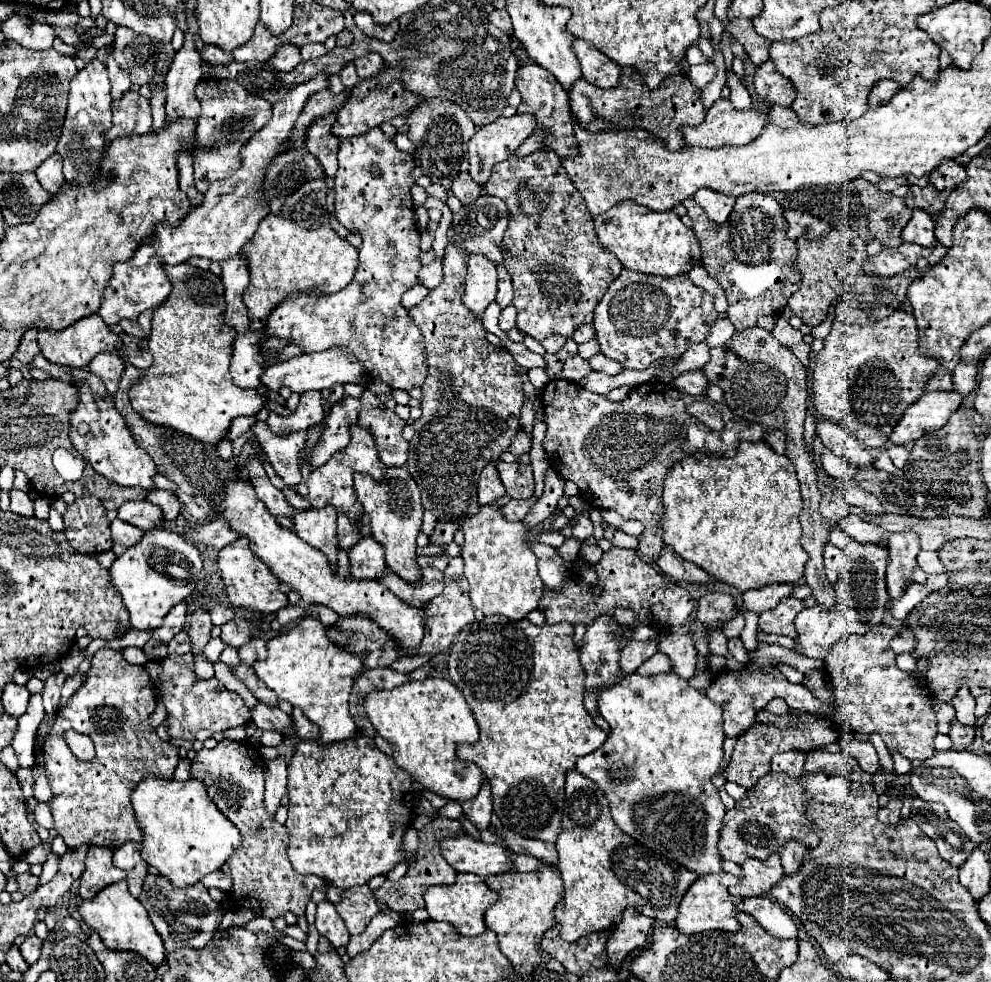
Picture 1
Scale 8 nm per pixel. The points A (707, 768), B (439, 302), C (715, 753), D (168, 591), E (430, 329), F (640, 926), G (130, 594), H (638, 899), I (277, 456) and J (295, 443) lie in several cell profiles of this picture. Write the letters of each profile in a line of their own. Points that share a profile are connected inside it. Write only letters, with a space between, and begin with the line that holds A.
A C
B E
D G
F
H
I J

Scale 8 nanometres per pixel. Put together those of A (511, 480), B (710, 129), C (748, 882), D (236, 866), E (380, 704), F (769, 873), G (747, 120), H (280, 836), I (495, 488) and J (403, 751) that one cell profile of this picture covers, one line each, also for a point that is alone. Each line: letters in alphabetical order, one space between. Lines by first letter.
A
B G
C F
D H
E J
I

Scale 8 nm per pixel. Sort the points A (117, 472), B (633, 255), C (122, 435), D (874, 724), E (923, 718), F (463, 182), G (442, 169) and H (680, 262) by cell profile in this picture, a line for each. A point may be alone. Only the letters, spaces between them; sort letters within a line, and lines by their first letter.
A C
B H
D E
F
G

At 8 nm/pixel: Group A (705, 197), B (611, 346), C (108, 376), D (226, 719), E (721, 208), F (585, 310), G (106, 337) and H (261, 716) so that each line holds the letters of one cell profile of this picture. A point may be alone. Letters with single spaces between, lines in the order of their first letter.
A E
B
C
D
F
G
H

